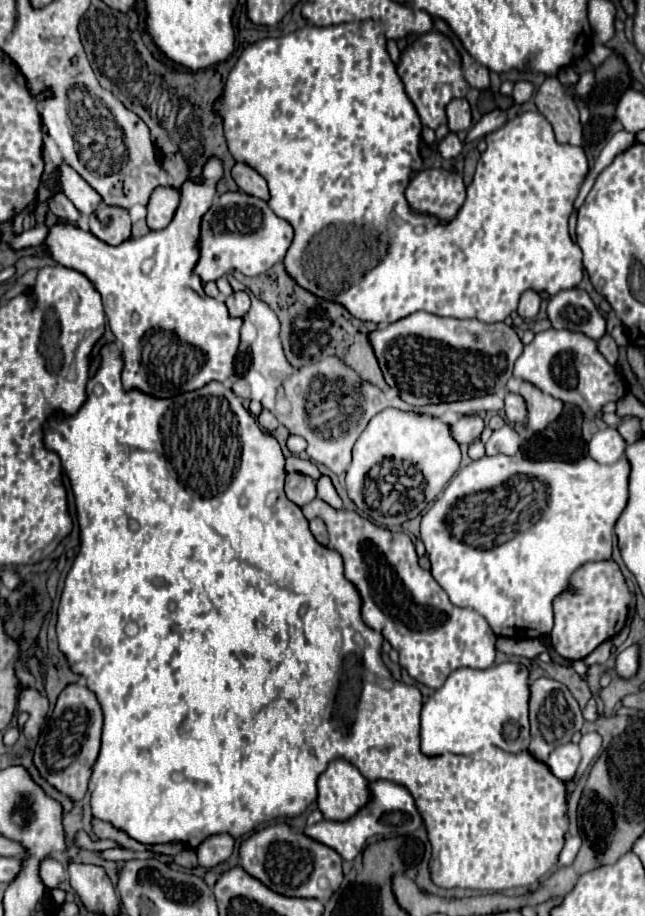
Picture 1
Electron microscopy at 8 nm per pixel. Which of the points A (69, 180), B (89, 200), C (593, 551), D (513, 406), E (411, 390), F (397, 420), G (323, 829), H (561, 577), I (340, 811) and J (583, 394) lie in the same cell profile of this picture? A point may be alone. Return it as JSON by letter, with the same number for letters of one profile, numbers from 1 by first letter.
{"A":1,"B":1,"C":2,"D":3,"E":4,"F":5,"G":6,"H":2,"I":7,"J":8}

